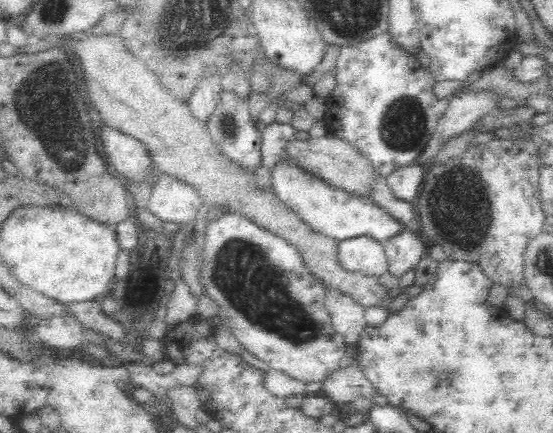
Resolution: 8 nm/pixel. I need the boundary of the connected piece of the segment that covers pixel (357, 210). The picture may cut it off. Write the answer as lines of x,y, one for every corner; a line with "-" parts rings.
287,161
272,172
274,179
274,192
277,197
288,207
306,226
322,236
326,236
337,243
342,240
368,236
381,245
402,236
402,231
407,230
402,221
394,218
386,209
375,203
366,194
350,194
341,188
328,185
326,182
295,168

